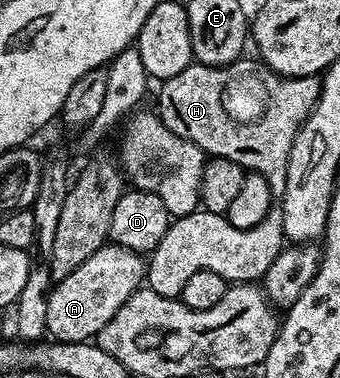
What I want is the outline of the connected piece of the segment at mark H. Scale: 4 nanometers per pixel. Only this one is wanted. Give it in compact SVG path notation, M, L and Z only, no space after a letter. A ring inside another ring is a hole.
M240 57L225 67L210 67L204 63L192 61L185 69L181 69L181 73L177 73L177 77L169 77L168 79L162 80L160 87L163 88L159 91L159 108L157 108L157 114L162 123L169 125L169 129L173 129L173 133L177 133L177 137L185 137L185 141L193 141L193 145L197 145L208 156L228 159L237 165L241 165L244 172L265 177L265 181L269 181L272 200L282 201L285 197L285 177L287 176L289 153L293 149L293 141L297 137L299 126L307 120L309 113L317 105L319 94L321 93L321 79L319 75L306 75L305 77L288 79L287 76L278 75L273 69L269 69L267 64L258 58L247 58Z

